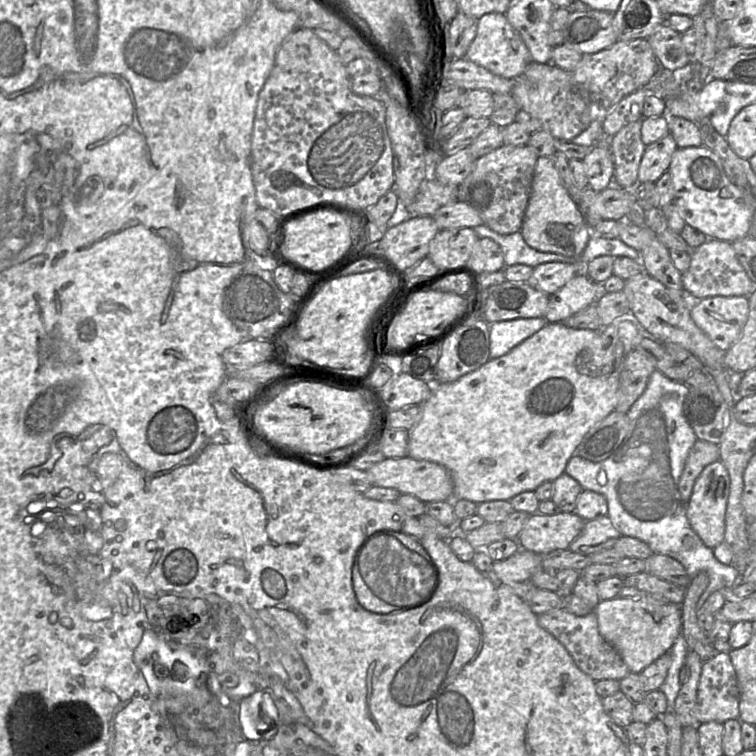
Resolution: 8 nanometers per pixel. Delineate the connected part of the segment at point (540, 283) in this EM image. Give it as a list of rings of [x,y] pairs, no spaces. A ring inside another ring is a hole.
[[[546,262],[533,268],[528,285],[552,295],[578,273],[577,264]]]

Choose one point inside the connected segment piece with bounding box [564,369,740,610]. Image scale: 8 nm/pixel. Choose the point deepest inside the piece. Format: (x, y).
(640, 481)

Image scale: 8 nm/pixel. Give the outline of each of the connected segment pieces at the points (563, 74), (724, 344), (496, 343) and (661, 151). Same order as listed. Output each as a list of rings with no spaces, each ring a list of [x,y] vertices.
[[[648,39],[618,40],[609,48],[583,55],[577,66],[570,71],[563,70],[553,63],[531,62],[524,72],[515,78],[515,84],[510,94],[515,100],[518,110],[522,109],[537,118],[541,122],[542,129],[557,140],[571,141],[587,129],[592,121],[602,122],[624,97],[648,85],[659,69],[659,61]]]
[[[713,296],[692,301],[690,316],[696,326],[726,352],[740,337],[748,319],[746,296]]]
[[[544,317],[518,318],[491,323],[489,325],[490,359],[507,354],[512,348],[542,329],[546,324]]]
[[[671,133],[647,145],[638,169],[638,183],[655,183],[668,170],[677,148]]]

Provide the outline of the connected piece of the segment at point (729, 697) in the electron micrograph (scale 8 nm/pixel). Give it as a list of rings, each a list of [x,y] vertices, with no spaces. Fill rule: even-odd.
[[[719,652],[703,662],[697,690],[697,724],[739,719],[739,687],[729,653]]]

